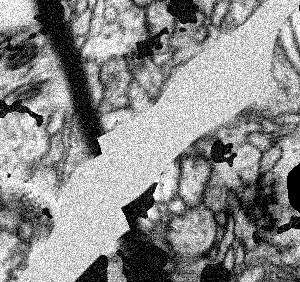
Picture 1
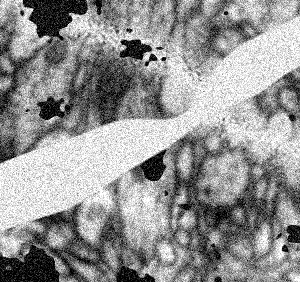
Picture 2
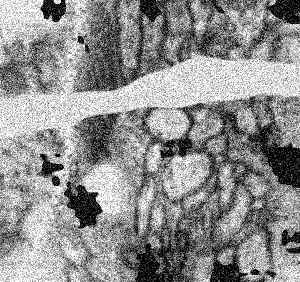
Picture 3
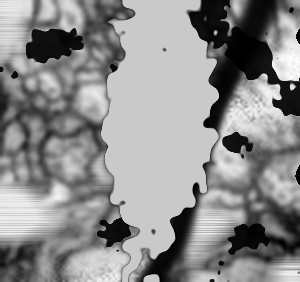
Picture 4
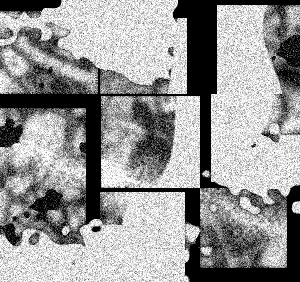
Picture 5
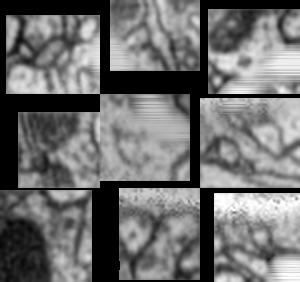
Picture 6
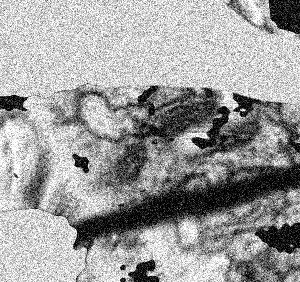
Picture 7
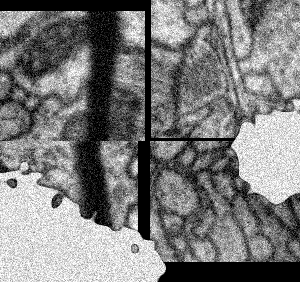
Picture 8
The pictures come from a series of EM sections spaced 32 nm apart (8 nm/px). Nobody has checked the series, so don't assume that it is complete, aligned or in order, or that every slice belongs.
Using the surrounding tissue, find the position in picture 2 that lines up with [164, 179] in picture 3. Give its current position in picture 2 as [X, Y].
[196, 187]

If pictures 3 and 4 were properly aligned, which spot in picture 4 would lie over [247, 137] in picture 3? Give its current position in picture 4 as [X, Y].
[18, 115]

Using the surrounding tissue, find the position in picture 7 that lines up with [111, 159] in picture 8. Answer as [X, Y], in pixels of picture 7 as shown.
[153, 175]

